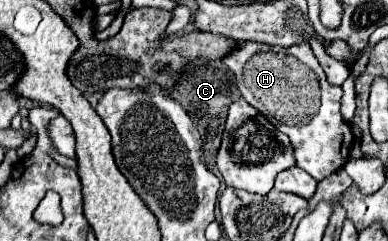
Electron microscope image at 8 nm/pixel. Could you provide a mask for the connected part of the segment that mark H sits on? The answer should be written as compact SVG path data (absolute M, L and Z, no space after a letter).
M246 41L240 43L240 47L230 53L224 63L234 71L242 97L256 107L280 133L290 137L297 167L310 173L316 181L322 181L344 167L356 137L340 113L342 89L328 85L326 75L308 43L280 47Z

